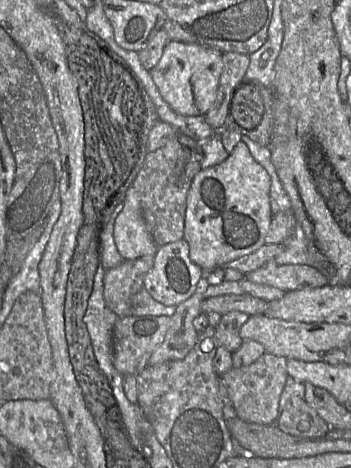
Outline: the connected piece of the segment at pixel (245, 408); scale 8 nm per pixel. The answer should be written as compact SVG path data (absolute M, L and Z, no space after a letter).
M265 352L252 364L240 368L232 367L220 377L226 387L229 402L239 419L262 425L276 424L280 396L288 377L286 362L285 357Z

